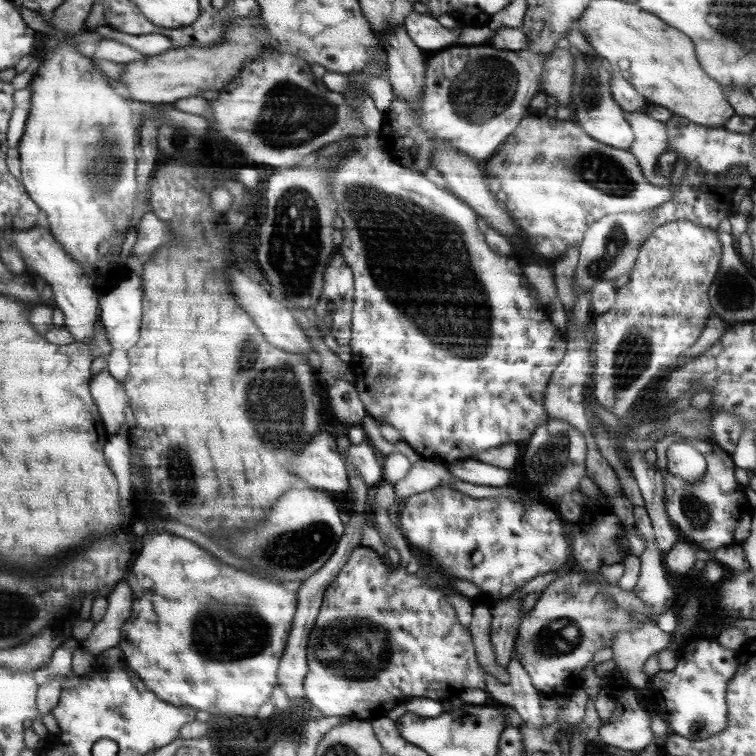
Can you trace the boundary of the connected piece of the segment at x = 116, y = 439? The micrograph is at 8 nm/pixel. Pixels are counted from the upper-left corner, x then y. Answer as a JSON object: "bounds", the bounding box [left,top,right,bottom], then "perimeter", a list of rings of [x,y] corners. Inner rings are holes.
{"bounds":[106,434,132,508],"perimeter":[[[119,434],[111,436],[107,448],[106,458],[108,458],[108,466],[114,470],[114,474],[118,480],[118,484],[122,484],[122,508],[126,508],[130,504],[130,492],[132,480],[132,472],[130,472],[130,448],[128,438]]]}

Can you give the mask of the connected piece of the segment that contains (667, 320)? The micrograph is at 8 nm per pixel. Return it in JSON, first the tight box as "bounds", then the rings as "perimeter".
{"bounds":[590,220,722,419],"perimeter":[[[689,220],[662,224],[662,228],[656,228],[642,243],[629,281],[617,290],[613,308],[593,317],[594,372],[590,376],[593,396],[618,419],[630,414],[632,402],[660,370],[674,366],[676,356],[700,338],[712,310],[708,288],[717,278],[722,262],[722,243],[718,235],[717,230]]]}

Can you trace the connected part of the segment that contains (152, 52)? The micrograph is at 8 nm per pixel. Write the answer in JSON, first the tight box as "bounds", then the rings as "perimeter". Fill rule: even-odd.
{"bounds":[96,27,172,57],"perimeter":[[[102,27],[96,30],[101,37],[114,40],[128,46],[130,49],[137,51],[144,57],[152,57],[163,54],[166,50],[170,50],[172,42],[162,34],[148,34],[143,36],[131,36],[118,32],[109,27]]]}

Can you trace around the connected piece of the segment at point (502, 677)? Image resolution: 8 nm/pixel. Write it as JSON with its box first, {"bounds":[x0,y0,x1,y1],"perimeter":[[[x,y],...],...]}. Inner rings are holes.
{"bounds":[469,605,510,684],"perimeter":[[[475,605],[472,610],[472,620],[469,630],[472,634],[476,659],[486,673],[497,678],[500,683],[508,684],[510,674],[507,668],[502,668],[496,662],[492,643],[490,642],[492,630],[492,613],[488,606]]]}

